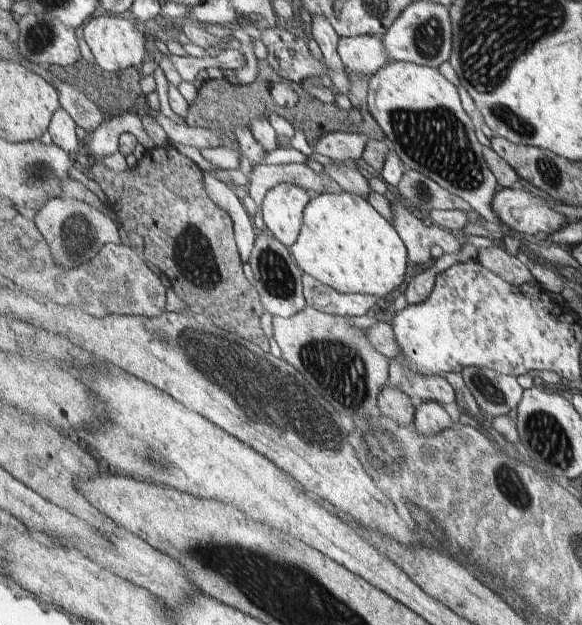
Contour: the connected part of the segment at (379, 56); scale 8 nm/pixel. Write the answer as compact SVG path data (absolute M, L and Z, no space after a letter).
M360 35L342 37L339 41L339 57L348 69L361 75L374 76L392 60L385 51L381 36Z

